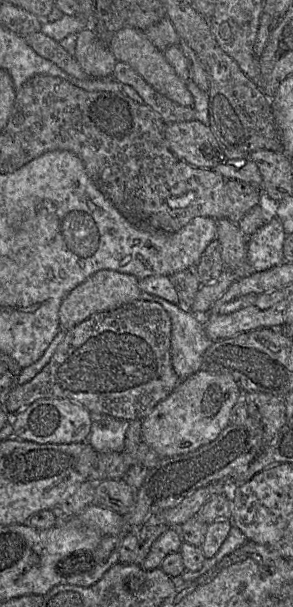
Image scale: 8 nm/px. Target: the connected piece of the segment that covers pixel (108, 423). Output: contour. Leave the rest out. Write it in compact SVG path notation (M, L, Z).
M91 415L93 422L87 443L97 452L122 452L130 421L109 415Z

